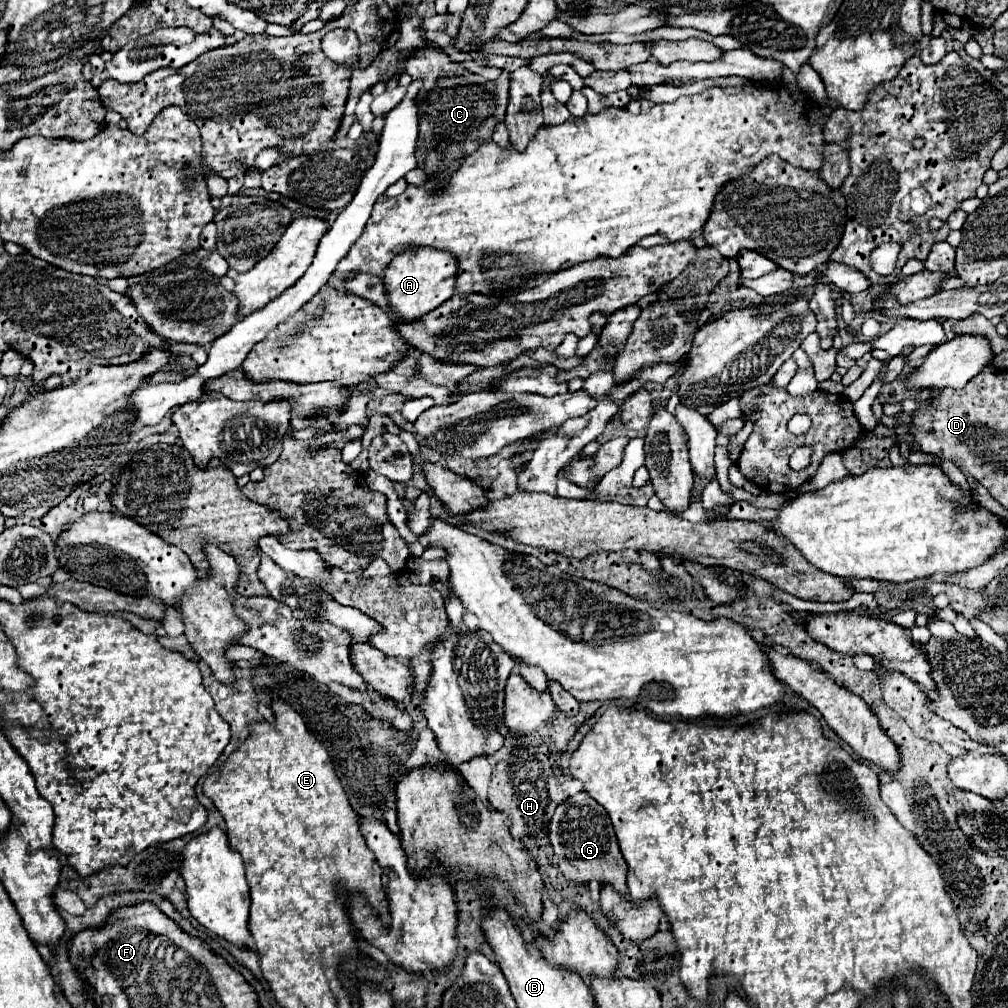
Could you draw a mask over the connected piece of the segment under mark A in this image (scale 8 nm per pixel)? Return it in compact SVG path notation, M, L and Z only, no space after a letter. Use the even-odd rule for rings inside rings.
M405 250L393 258L383 274L385 294L389 300L391 312L401 322L413 322L427 312L441 306L447 298L453 296L453 278L457 274L457 264L453 262L453 254L445 254L439 250Z

